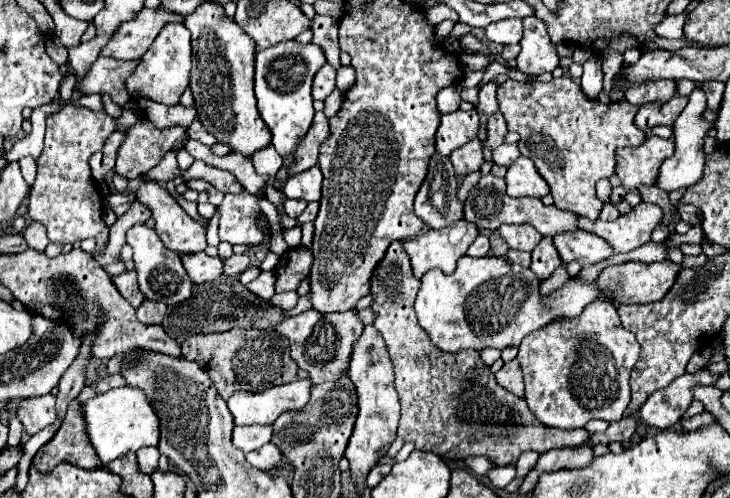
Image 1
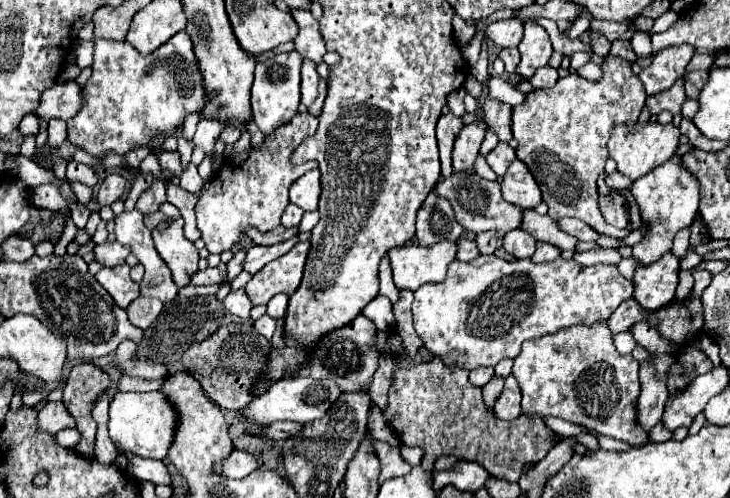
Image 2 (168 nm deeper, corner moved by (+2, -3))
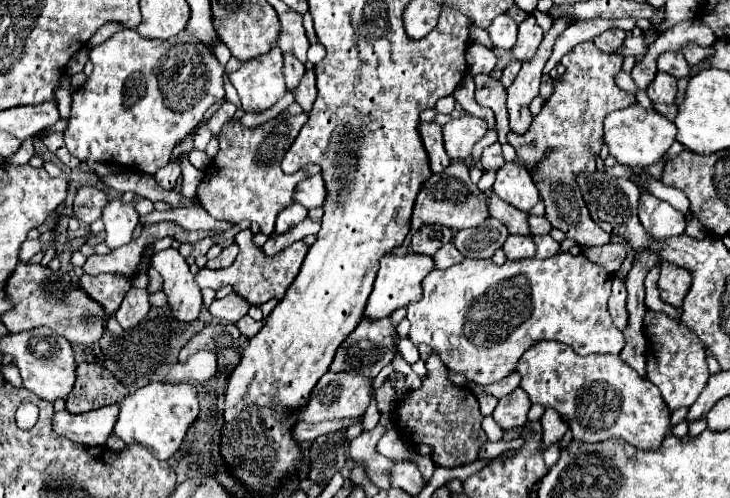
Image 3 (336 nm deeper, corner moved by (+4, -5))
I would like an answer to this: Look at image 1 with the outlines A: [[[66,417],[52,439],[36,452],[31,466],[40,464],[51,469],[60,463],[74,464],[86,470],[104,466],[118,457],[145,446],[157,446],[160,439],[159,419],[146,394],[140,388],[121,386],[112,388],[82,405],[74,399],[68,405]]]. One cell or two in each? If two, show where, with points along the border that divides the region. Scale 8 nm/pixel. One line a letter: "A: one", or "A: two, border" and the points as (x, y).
A: two, border (81, 405), (79, 413), (82, 416), (86, 440), (93, 448), (102, 465)

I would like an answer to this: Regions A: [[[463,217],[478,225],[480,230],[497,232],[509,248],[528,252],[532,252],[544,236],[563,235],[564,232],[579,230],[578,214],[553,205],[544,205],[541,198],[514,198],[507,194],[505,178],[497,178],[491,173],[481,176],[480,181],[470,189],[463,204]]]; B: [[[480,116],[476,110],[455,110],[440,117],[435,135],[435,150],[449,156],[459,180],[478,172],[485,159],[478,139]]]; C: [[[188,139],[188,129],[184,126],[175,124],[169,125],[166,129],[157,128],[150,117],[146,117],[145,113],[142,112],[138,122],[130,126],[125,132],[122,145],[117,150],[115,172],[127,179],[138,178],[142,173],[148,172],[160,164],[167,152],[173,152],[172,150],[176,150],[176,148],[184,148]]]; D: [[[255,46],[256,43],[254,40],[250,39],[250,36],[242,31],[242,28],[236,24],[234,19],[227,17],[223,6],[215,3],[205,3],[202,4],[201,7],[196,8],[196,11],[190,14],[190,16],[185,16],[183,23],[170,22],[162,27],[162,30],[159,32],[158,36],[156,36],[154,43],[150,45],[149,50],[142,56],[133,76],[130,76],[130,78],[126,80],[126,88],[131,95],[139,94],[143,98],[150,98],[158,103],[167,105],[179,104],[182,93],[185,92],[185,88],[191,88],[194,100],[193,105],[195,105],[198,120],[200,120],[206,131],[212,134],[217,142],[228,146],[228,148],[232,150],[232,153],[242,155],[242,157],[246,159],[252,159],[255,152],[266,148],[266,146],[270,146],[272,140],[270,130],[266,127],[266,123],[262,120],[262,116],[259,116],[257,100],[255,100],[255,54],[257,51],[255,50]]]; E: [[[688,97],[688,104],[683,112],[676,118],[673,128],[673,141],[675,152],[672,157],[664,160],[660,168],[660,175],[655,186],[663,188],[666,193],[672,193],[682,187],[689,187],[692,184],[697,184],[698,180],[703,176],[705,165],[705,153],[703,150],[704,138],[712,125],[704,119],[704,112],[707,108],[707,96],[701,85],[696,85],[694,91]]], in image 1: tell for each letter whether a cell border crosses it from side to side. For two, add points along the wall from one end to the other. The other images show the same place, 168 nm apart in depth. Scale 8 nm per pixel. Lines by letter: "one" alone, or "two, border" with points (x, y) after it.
A: two, border (496, 231), (502, 223), (530, 223), (543, 236)
B: two, border (477, 139), (472, 139), (457, 147), (449, 156)
C: one
D: two, border (183, 23), (190, 33), (189, 86)
E: one

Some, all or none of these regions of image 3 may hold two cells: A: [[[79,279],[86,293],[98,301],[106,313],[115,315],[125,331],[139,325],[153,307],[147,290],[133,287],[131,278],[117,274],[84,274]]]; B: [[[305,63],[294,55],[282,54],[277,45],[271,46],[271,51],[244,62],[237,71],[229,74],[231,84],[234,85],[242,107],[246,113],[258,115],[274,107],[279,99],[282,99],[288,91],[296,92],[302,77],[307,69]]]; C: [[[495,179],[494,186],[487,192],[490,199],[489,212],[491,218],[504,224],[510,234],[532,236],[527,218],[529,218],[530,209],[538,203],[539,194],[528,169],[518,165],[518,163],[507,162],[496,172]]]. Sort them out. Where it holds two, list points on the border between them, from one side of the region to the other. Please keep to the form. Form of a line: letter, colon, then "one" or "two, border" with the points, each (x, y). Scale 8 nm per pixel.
A: two, border (132, 287), (125, 293), (115, 314)
B: two, border (283, 54), (282, 76), (285, 85), (289, 89)
C: two, border (491, 190), (505, 202), (528, 212)

